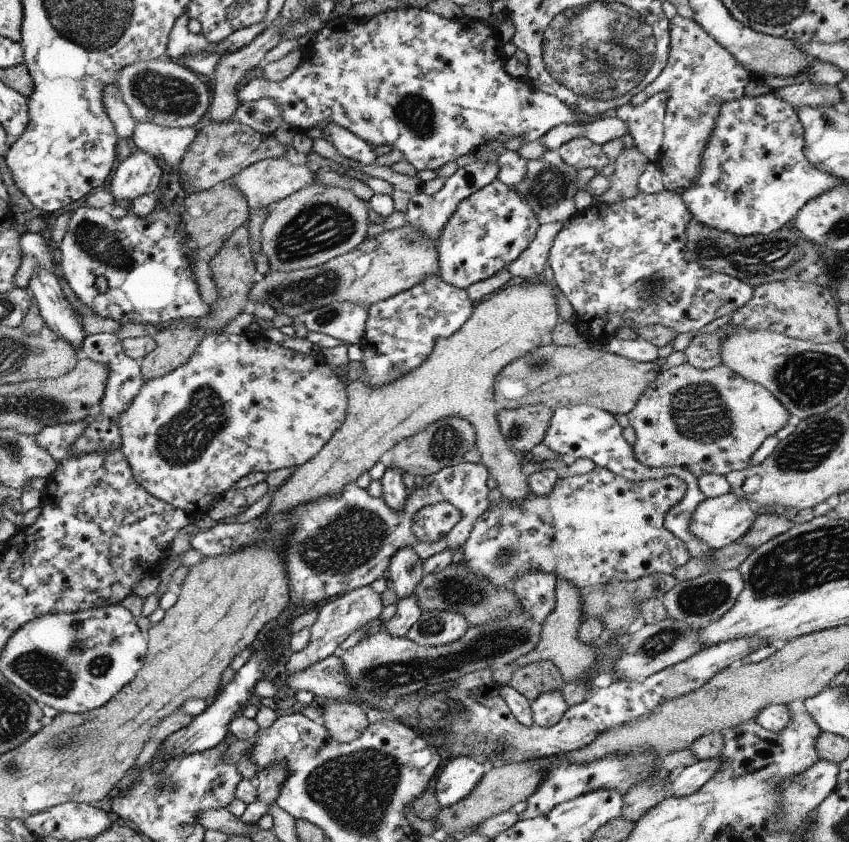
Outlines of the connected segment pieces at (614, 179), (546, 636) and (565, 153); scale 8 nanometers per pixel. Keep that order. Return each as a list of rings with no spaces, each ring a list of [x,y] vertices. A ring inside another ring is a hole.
[[[633,146],[622,149],[613,162],[613,173],[608,176],[608,187],[599,196],[593,198],[597,204],[615,204],[633,198],[640,193],[637,179],[645,168],[648,160]]]
[[[556,580],[555,606],[553,606],[553,612],[541,622],[539,642],[535,644],[535,648],[529,654],[525,654],[521,658],[517,658],[515,662],[498,669],[493,676],[502,682],[506,682],[513,670],[529,663],[547,661],[551,668],[557,670],[562,676],[563,683],[581,680],[581,676],[585,676],[595,662],[594,655],[589,654],[589,647],[577,640],[577,630],[584,620],[583,610],[581,610],[581,594],[582,591],[577,590],[573,583],[569,584],[567,580]]]
[[[573,138],[569,142],[563,142],[556,150],[563,160],[563,164],[581,170],[581,168],[593,168],[596,174],[608,164],[601,145],[597,145],[587,138]]]

